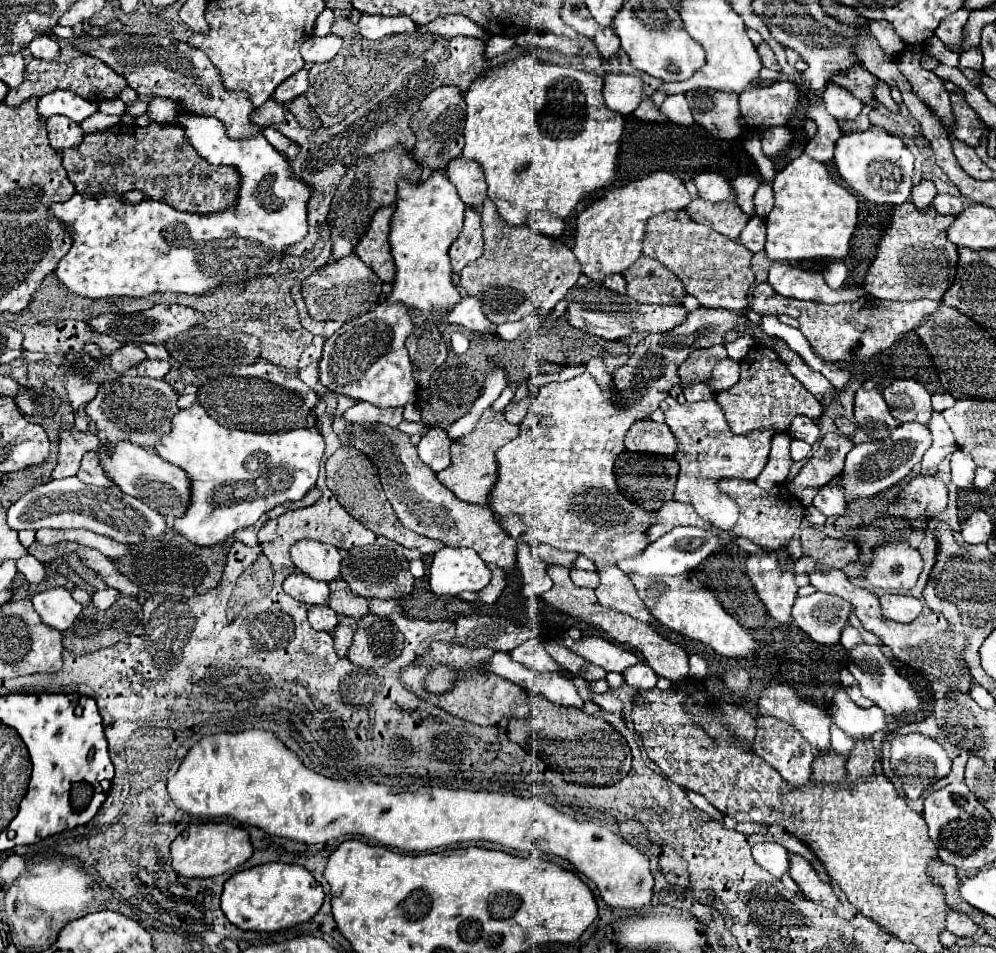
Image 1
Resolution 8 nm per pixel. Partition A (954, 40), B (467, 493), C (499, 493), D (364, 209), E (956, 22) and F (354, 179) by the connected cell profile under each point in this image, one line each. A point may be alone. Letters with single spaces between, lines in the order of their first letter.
A E
B
C
D F

